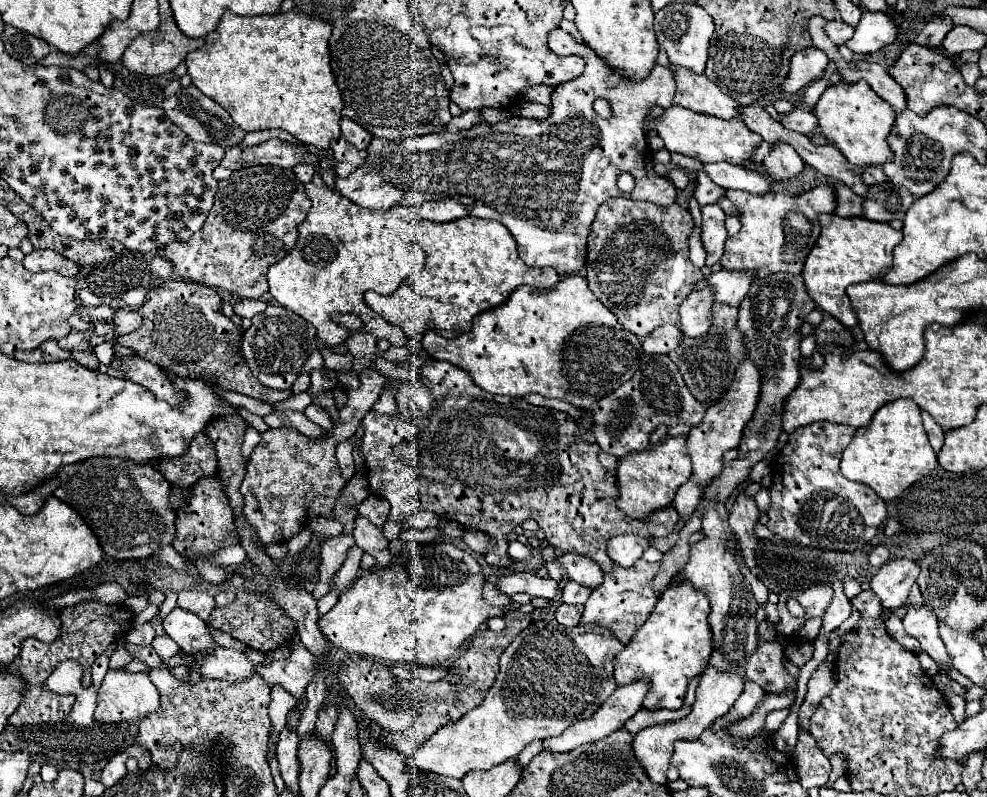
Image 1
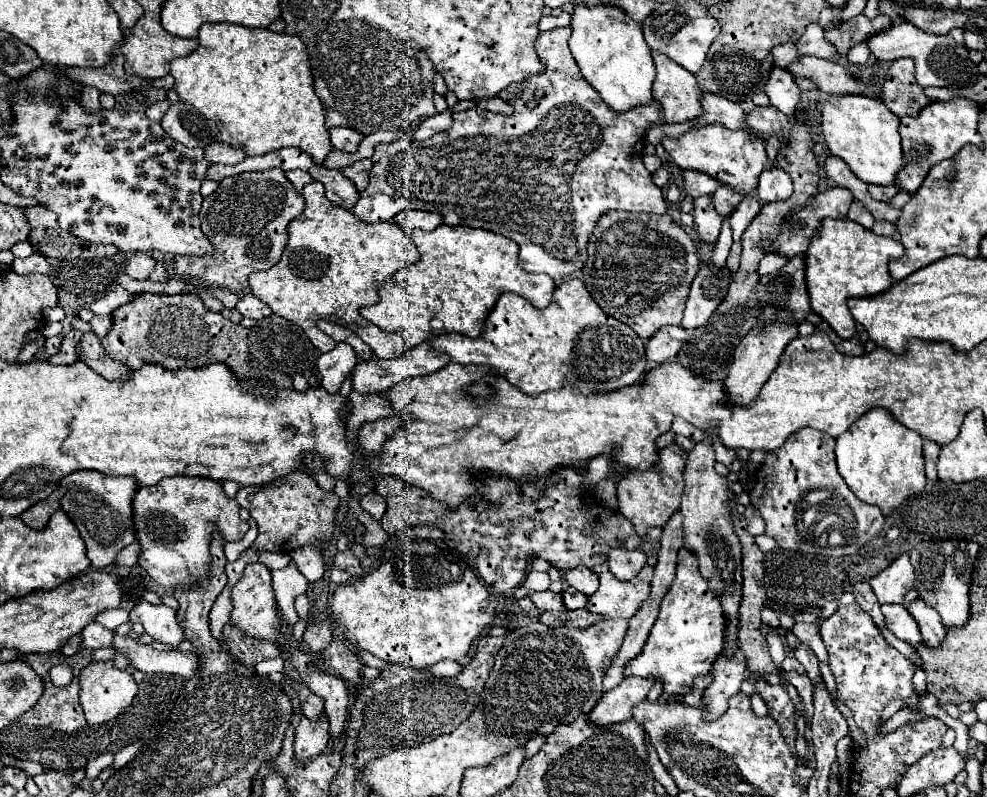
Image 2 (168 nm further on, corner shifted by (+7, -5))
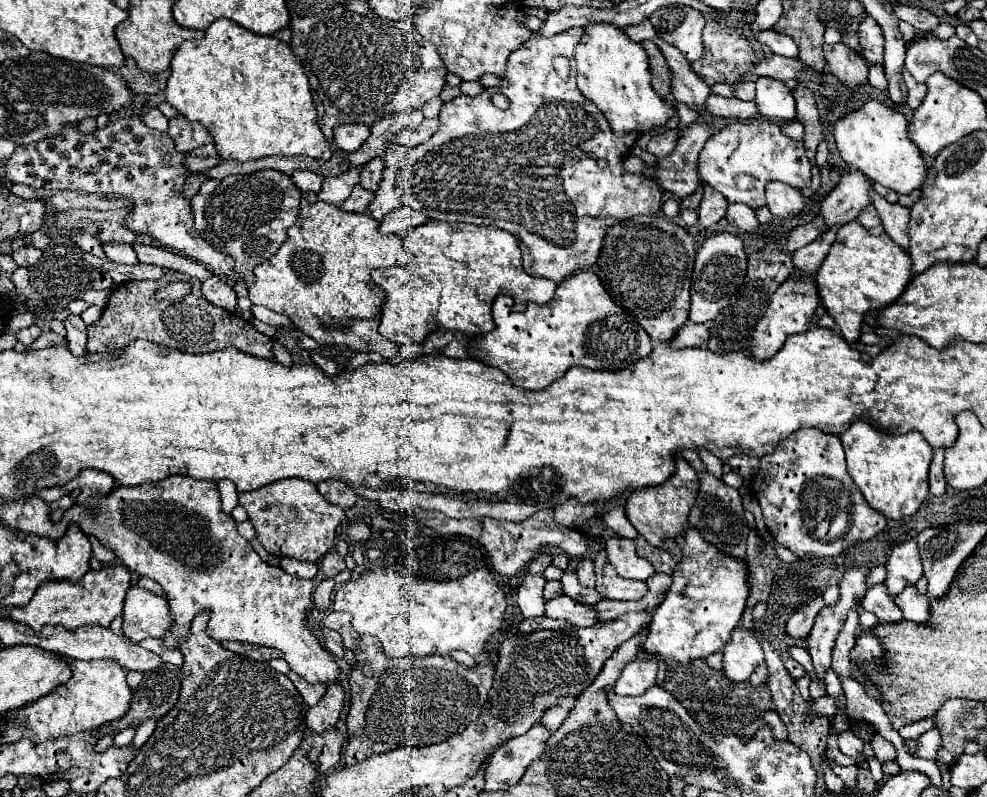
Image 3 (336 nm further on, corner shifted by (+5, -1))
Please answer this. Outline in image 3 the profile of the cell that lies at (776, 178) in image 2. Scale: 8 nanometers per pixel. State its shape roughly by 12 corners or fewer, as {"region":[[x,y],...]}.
{"region":[[785,183],[767,185],[767,207],[791,219],[807,205],[803,193]]}

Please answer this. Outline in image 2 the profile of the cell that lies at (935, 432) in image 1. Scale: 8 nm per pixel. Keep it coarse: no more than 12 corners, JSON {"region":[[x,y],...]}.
{"region":[[925,439],[925,473],[937,481],[939,443]]}

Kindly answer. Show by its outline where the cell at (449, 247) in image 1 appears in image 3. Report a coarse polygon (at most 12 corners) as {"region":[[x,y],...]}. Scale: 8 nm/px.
{"region":[[427,221],[387,293],[379,333],[493,331],[499,293],[539,305],[555,281],[525,273],[503,229]]}

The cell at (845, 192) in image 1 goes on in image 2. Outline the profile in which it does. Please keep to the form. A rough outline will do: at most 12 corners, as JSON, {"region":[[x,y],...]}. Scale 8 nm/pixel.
{"region":[[859,201],[851,203],[847,219],[871,229],[873,215]]}

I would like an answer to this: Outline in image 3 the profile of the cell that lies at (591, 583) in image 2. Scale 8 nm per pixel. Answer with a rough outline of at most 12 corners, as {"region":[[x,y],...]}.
{"region":[[581,559],[575,573],[581,585],[595,587],[591,559]]}

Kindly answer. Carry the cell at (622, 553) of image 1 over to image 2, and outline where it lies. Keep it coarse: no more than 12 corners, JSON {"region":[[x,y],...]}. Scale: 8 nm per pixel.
{"region":[[611,549],[607,565],[621,579],[633,579],[645,565],[641,549]]}

